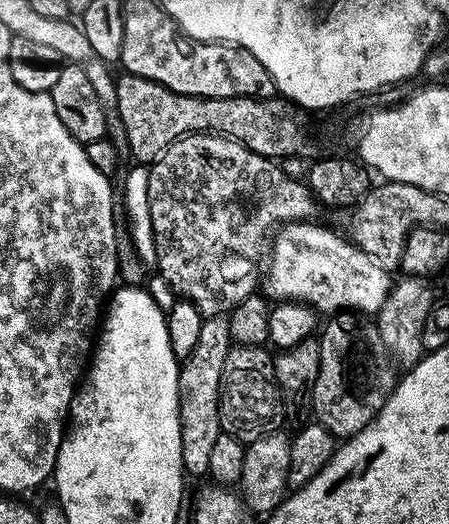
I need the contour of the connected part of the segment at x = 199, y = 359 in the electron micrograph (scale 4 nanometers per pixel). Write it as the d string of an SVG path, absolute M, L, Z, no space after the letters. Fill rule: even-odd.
M228 316L206 317L200 328L199 339L189 356L180 362L179 403L181 404L181 446L183 447L183 467L190 478L205 477L211 467L211 455L214 453L215 441L223 431L221 428L221 380L223 363L227 363L229 350L233 348Z

